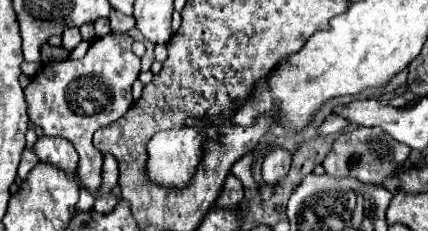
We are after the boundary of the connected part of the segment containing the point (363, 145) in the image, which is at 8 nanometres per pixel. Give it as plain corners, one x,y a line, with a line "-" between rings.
354,128
350,132
342,132
322,162
326,174
334,178
342,176
352,176
358,178
360,182
368,184
382,184
388,176
394,176
398,168
404,166
408,158
408,146
396,142
390,134
386,134
382,128

